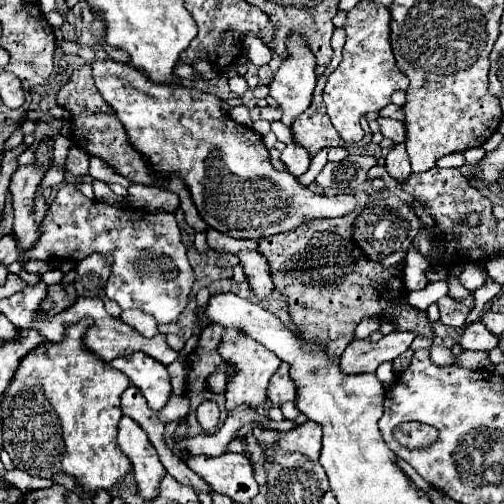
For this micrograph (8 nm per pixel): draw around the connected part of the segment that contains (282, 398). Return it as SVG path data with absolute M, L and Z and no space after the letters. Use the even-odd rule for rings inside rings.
M282 363L276 371L276 375L270 379L270 387L268 387L268 399L276 405L282 405L286 401L294 401L296 399L296 385L290 377L290 365Z

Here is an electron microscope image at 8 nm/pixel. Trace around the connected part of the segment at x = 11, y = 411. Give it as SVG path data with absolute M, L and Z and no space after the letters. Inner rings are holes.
M84 319L76 325L70 325L62 343L44 343L24 355L4 399L4 449L8 451L14 467L46 479L52 479L58 473L72 475L76 485L80 485L76 487L76 493L88 501L98 489L112 489L118 485L132 469L130 459L116 443L118 421L122 417L120 395L130 381L124 373L104 367L98 357L92 357L90 351L86 351L82 335L90 323L90 319Z

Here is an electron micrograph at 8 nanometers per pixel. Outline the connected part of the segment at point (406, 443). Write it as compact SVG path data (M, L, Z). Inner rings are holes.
M408 421L408 423L400 423L394 429L394 439L406 449L424 449L436 443L438 429L418 421Z

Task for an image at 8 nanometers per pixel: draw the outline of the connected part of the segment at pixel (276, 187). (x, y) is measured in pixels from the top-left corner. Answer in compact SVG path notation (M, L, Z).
M112 59L94 61L92 75L100 95L112 105L118 119L126 127L132 145L142 151L142 155L154 165L160 175L170 175L174 171L180 173L192 193L192 201L196 203L200 217L210 227L236 239L262 239L274 233L292 231L312 219L344 217L354 211L358 201L356 195L318 195L304 187L292 173L276 171L270 163L270 155L262 143L260 133L232 121L230 115L222 109L218 97L182 85L160 87L158 83L148 83L148 79L144 79L144 75L140 75L140 71L136 71L134 67Z

